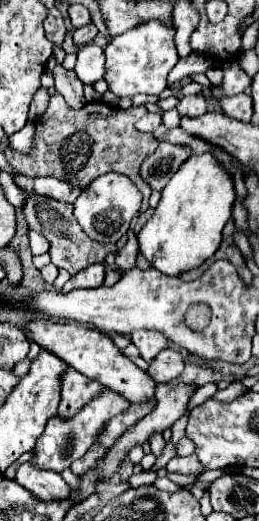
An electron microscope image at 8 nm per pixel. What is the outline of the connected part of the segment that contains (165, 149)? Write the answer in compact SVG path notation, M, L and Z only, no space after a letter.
M160 142L156 152L144 160L140 166L140 178L150 184L152 190L162 190L172 174L192 156L190 148L176 146L170 142Z

